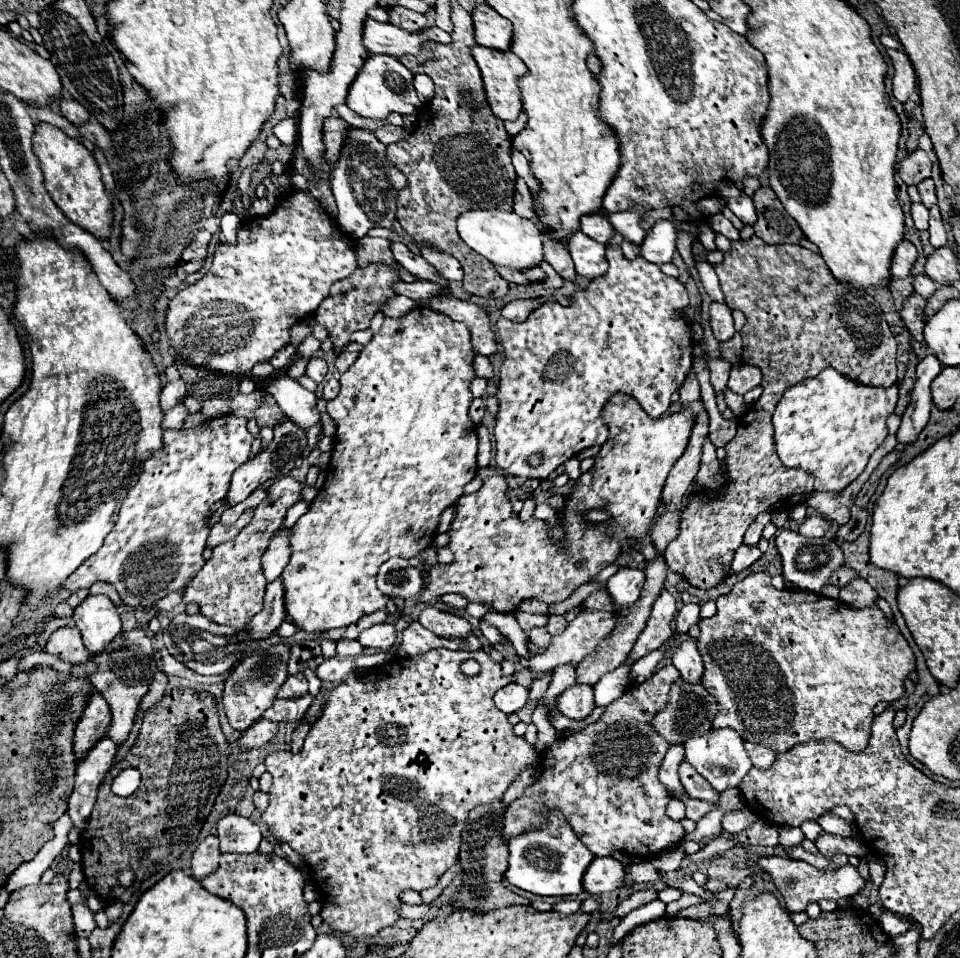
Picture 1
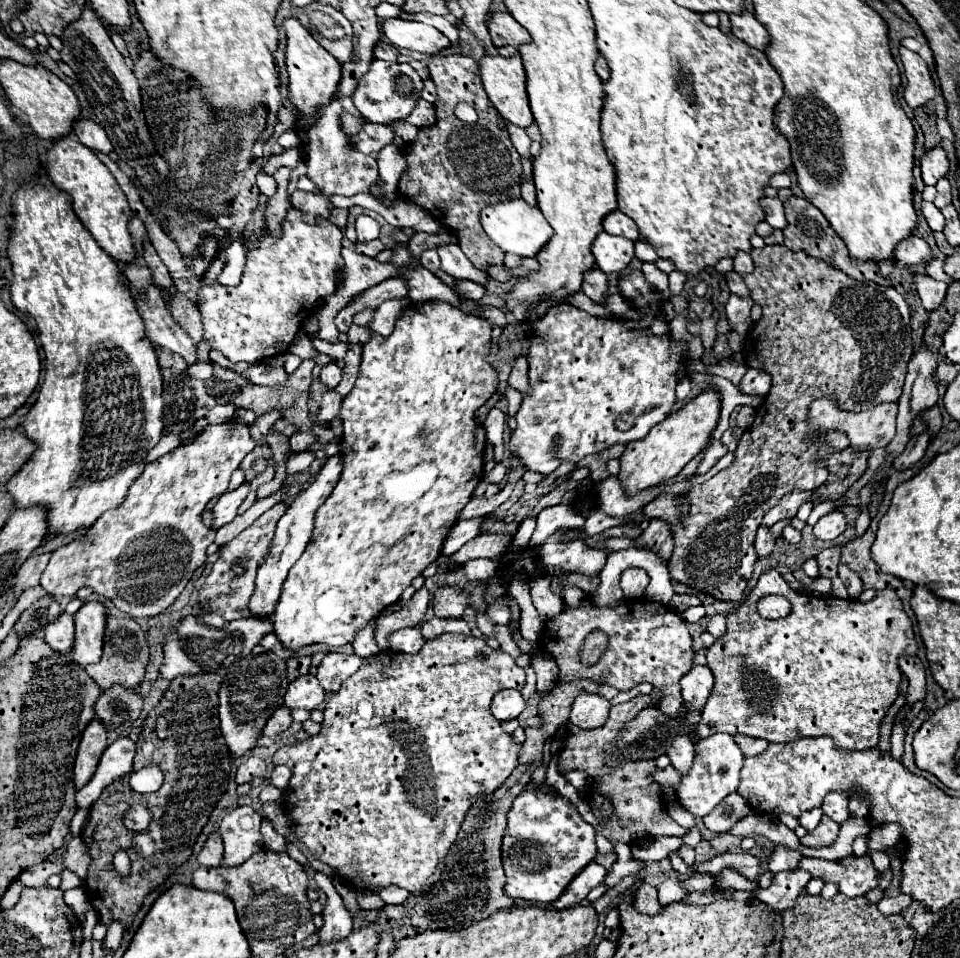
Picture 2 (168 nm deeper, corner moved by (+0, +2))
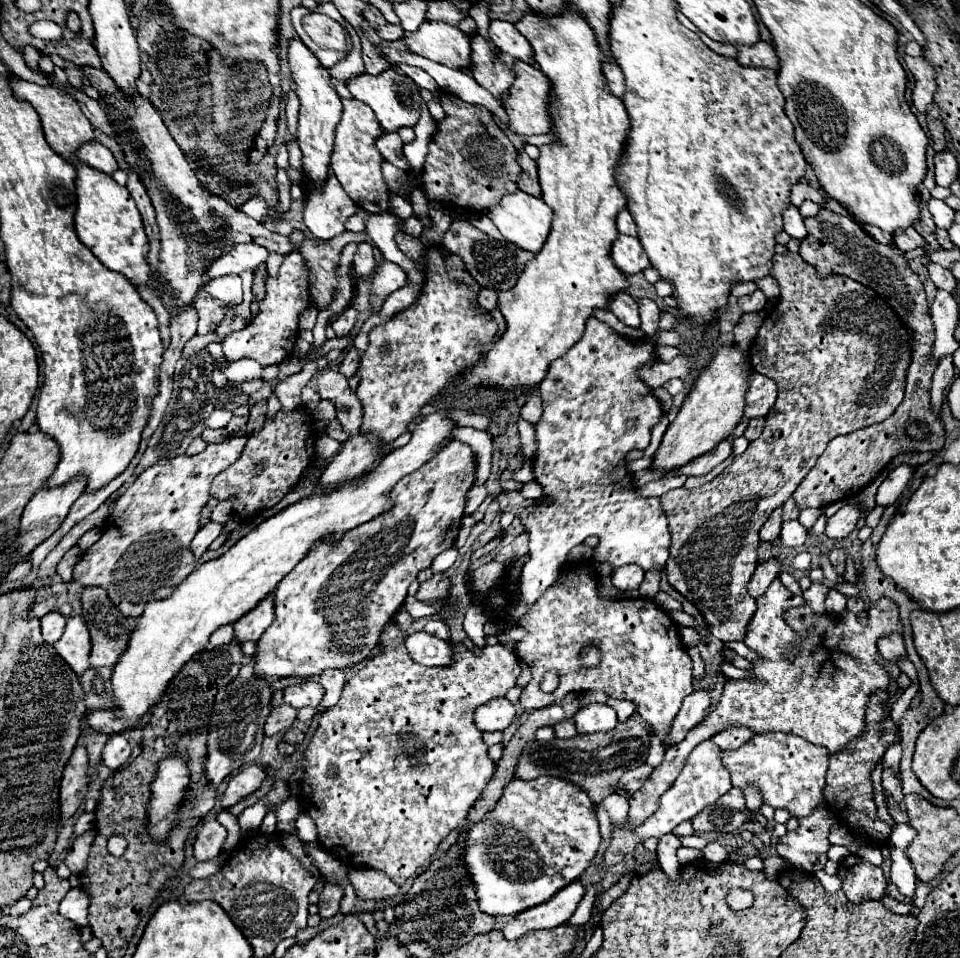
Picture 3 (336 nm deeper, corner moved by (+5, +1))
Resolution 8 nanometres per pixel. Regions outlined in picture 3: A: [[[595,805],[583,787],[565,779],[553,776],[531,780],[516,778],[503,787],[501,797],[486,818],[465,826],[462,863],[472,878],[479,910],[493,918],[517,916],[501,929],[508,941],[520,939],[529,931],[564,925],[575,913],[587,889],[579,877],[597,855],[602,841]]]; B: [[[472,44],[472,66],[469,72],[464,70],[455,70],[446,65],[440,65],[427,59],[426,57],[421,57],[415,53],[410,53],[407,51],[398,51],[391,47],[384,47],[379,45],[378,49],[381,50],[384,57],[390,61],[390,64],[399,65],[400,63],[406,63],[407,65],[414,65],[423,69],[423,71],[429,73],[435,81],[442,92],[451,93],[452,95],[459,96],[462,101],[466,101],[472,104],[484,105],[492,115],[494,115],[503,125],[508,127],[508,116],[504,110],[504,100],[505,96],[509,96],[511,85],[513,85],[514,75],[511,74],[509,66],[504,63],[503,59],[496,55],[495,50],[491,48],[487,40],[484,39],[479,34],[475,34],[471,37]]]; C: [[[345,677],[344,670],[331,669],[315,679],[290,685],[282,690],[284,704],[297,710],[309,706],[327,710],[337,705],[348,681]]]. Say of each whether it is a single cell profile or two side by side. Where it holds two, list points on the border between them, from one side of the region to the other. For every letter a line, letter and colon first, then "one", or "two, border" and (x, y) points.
A: two, border (579, 880), (573, 880), (547, 901), (521, 910), (516, 915)
B: two, border (469, 72), (472, 78), (502, 106)
C: two, border (315, 678), (323, 688), (323, 695), (319, 702), (320, 706)

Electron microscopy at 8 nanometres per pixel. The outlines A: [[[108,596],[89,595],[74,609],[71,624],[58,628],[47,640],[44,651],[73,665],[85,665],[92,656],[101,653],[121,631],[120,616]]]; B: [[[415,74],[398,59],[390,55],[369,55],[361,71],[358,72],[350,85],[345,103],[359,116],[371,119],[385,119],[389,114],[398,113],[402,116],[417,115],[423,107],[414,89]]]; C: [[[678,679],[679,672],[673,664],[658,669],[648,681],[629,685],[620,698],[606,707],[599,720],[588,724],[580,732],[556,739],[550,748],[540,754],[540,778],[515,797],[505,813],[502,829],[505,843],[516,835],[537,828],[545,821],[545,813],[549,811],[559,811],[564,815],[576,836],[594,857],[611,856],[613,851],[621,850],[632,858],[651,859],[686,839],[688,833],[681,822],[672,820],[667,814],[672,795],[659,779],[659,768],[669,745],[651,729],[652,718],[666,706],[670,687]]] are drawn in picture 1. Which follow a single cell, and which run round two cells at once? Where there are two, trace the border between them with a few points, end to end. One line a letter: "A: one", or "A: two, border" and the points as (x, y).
A: two, border (71, 622), (79, 631), (82, 643), (91, 656)
B: one
C: one

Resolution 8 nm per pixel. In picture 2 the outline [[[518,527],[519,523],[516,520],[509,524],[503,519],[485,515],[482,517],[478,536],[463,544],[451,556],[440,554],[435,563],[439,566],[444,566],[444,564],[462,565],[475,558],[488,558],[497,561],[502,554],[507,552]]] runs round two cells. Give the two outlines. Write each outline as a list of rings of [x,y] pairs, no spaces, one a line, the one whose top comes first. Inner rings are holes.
[[[485,515],[484,517],[482,517],[479,533],[501,533],[513,538],[518,530],[518,527],[519,523],[516,520],[514,522],[510,522],[509,524],[508,522],[504,522],[503,519]]]
[[[478,533],[478,536],[463,544],[451,556],[440,554],[435,563],[439,566],[444,566],[444,564],[462,565],[466,561],[475,558],[488,558],[497,561],[502,554],[507,552],[511,543],[512,538],[506,534]]]

